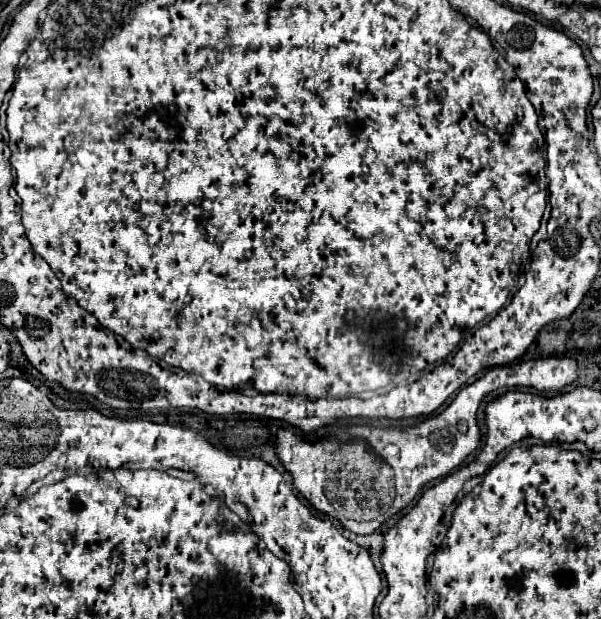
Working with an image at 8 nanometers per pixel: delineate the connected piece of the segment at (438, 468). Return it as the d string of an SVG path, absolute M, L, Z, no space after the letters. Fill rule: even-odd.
M549 357L549 359L537 359L537 361L521 361L521 363L511 363L511 365L503 365L503 367L493 367L493 369L489 369L481 379L477 379L475 383L471 383L471 385L467 385L467 387L463 387L459 393L457 393L457 397L453 399L453 403L443 411L443 413L439 413L437 417L433 417L433 419L427 419L427 421L423 421L421 425L417 425L417 427L409 427L409 429L381 429L381 427L367 427L367 425L353 425L353 427L343 427L343 439L347 439L345 443L341 443L339 439L341 437L335 437L335 439L327 439L327 441L315 441L315 443L311 443L311 441L305 441L305 439L301 439L299 435L295 435L295 431L293 429L281 429L279 433L277 433L277 457L279 457L279 461L283 463L283 467L285 467L285 471L293 477L293 485L295 485L295 489L297 491L301 491L301 495L317 509L317 511L321 511L321 513L325 513L327 517L333 517L333 519L337 519L341 525L343 525L343 529L347 529L347 531L351 531L351 533L357 533L357 535L369 535L369 533L375 533L375 531L379 531L381 529L381 525L385 523L385 521L389 521L393 515L397 515L401 509L405 509L413 499L415 499L415 495L419 493L419 489L423 487L423 485L427 485L429 481L435 481L435 479L441 479L441 477L445 477L445 475L449 475L455 467L459 467L477 447L479 447L479 443L481 443L481 429L479 429L479 423L477 423L477 409L479 409L479 405L481 405L481 401L485 399L485 395L489 395L491 391L495 391L495 389L501 389L501 387L533 387L533 389L537 389L537 391L559 391L559 389L563 389L565 385L569 385L569 383L573 383L577 379L577 361L575 359L571 359L571 357Z

